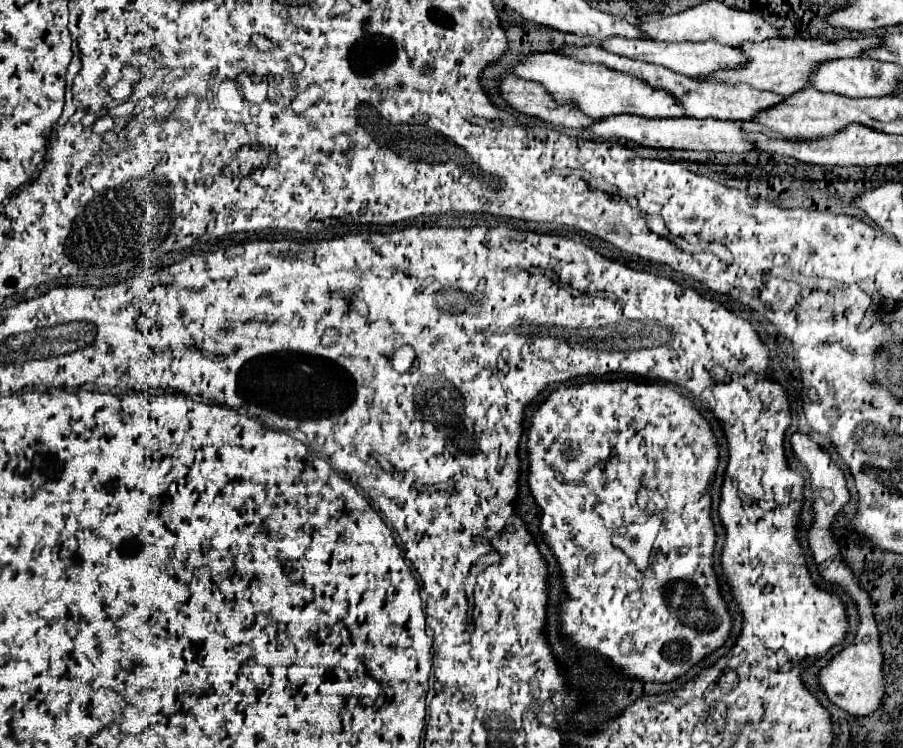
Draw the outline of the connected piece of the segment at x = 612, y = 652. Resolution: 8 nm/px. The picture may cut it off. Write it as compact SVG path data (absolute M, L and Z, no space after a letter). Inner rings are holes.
M618 379L615 381L605 381L605 383L583 383L575 387L561 387L557 389L533 415L531 427L529 427L529 487L531 493L541 507L541 533L543 539L549 541L549 547L555 551L557 561L561 565L561 573L565 579L565 589L567 589L567 603L563 605L561 613L561 631L563 635L569 635L577 647L591 651L595 655L607 657L613 667L617 667L623 675L641 679L641 681L673 681L681 675L685 675L697 661L701 661L705 655L713 653L723 645L727 639L727 633L731 631L731 617L725 609L723 597L719 593L717 585L717 575L713 571L713 547L715 547L715 529L711 523L711 497L709 497L709 487L713 483L717 459L719 459L719 447L715 443L713 431L709 423L699 415L699 411L693 407L689 399L679 395L677 391L669 389L667 385L649 385L649 383L637 383L637 380ZM645 487L657 489L665 497L665 511L661 513L661 529L655 539L653 551L651 551L651 561L649 561L649 573L637 571L637 565L623 553L623 549L611 543L611 539L625 537L627 527L633 523L644 524L647 520L646 514L637 506L637 493L639 489Z

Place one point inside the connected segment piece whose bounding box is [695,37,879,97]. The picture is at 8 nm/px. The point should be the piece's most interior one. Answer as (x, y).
(780, 65)

